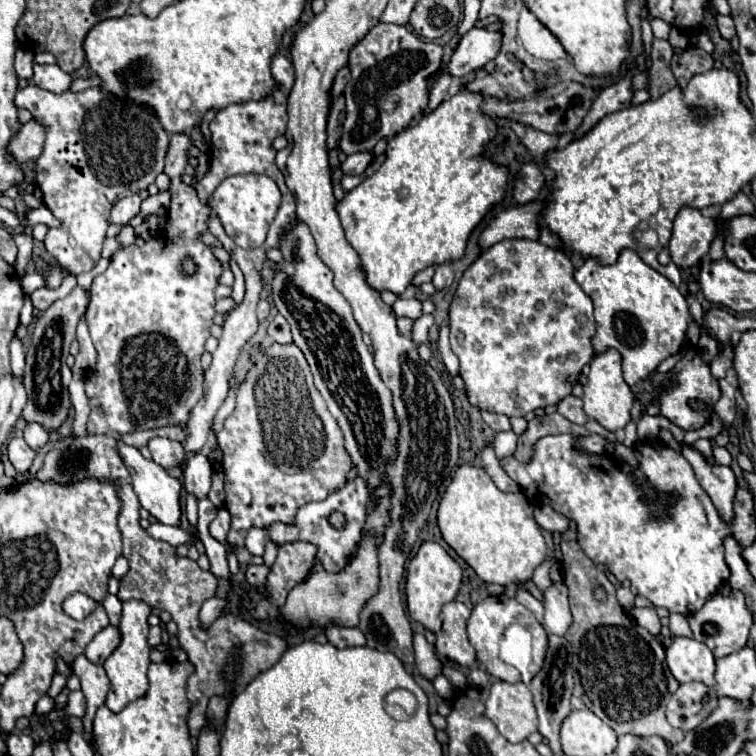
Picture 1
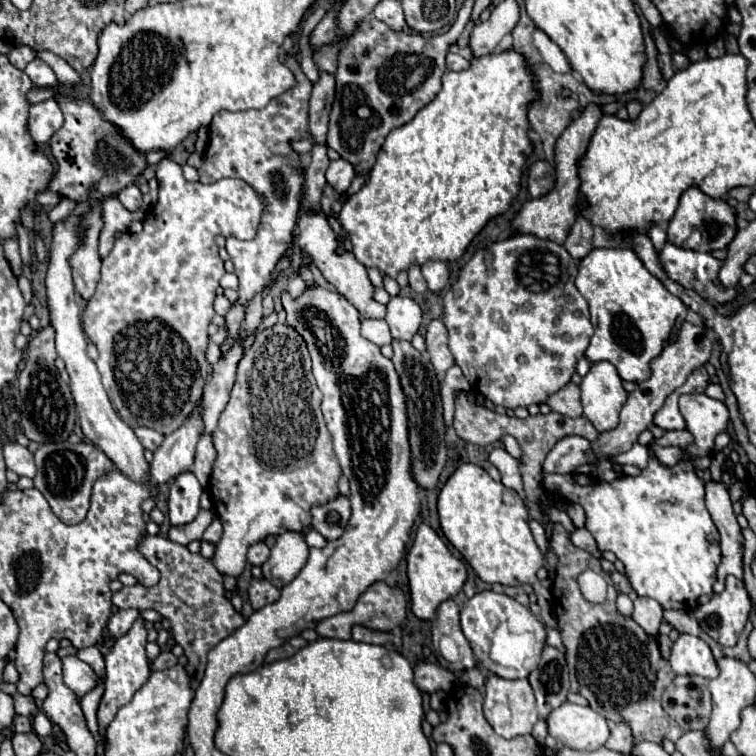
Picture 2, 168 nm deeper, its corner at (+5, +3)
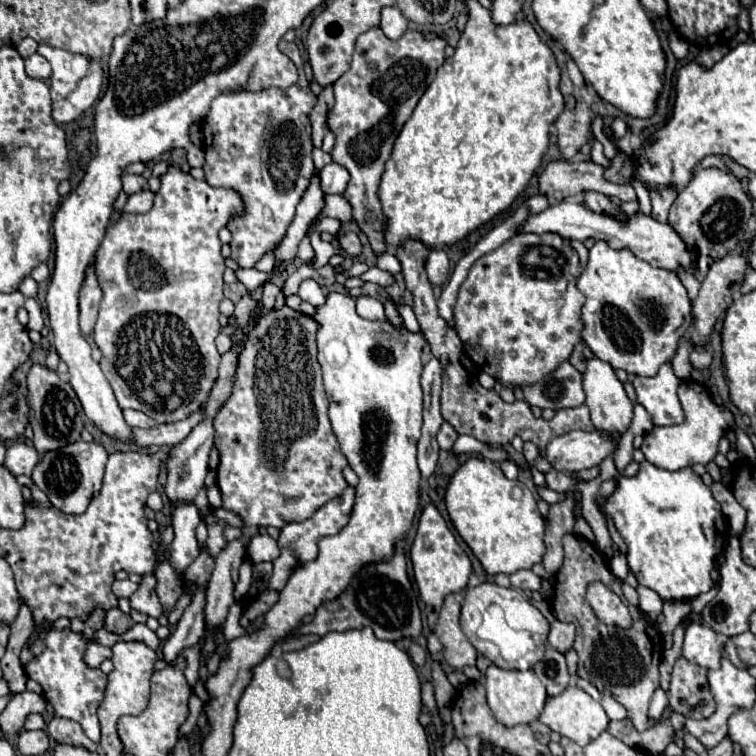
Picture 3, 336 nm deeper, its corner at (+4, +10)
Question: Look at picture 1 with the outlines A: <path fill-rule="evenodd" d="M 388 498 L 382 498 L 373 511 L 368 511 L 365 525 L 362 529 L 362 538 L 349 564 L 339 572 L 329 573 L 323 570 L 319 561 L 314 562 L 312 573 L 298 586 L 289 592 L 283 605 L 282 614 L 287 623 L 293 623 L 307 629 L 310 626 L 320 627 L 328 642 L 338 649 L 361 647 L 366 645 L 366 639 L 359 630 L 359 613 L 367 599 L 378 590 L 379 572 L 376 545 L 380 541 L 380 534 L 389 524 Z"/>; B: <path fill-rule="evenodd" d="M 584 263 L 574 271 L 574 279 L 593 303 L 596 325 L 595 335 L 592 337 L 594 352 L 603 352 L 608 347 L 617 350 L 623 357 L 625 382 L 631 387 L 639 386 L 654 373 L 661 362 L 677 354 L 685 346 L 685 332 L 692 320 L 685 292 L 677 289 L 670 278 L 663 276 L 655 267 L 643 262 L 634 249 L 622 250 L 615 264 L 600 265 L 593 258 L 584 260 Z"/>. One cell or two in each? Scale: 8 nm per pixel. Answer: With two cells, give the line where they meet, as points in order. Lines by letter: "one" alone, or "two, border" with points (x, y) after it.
A: two, border (357, 627), (332, 624), (323, 630)
B: one

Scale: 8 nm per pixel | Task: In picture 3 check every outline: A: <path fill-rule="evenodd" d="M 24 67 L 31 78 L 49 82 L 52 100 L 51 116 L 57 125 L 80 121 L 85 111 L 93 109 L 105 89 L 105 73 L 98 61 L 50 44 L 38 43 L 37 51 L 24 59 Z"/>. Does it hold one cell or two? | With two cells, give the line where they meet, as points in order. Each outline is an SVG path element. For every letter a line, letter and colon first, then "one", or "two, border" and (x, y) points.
A: two, border (36, 52), (40, 53), (50, 65), (51, 73), (47, 79), (48, 81)

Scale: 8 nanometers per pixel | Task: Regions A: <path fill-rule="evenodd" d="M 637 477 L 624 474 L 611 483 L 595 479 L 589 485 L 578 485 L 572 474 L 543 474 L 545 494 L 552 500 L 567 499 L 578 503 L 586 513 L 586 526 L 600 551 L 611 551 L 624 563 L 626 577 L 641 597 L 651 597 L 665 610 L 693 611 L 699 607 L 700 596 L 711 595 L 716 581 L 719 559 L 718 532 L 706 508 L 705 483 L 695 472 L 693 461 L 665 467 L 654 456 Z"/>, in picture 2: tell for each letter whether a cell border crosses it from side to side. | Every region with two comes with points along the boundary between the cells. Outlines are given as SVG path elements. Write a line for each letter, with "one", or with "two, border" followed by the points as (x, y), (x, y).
A: one

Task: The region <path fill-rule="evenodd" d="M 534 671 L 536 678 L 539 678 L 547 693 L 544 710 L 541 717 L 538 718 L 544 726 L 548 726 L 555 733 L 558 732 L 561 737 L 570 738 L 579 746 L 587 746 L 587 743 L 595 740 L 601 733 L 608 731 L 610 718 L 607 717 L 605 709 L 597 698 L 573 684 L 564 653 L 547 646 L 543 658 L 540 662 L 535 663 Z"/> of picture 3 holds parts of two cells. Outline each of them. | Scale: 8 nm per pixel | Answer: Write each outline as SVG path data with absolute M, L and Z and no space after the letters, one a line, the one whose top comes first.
M547 646L540 662L535 663L536 678L546 689L547 697L559 696L568 685L573 684L564 653Z
M574 684L568 685L567 689L563 690L559 696L547 697L544 710L538 719L553 732L558 732L561 737L570 738L579 746L587 746L587 743L608 731L610 723L610 718L607 717L605 709L597 698L592 697Z

